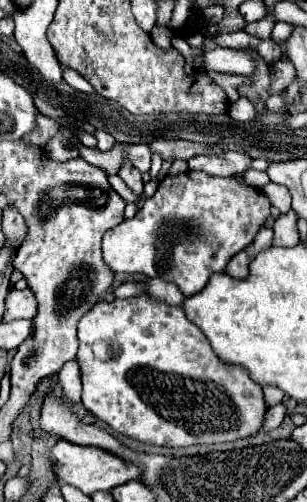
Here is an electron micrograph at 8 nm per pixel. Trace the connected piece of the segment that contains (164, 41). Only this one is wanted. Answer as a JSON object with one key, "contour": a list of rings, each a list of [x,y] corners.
{"contour":[[[154,26],[154,30],[150,32],[152,40],[160,46],[160,48],[170,48],[170,30],[168,28],[160,28],[160,26]]]}

